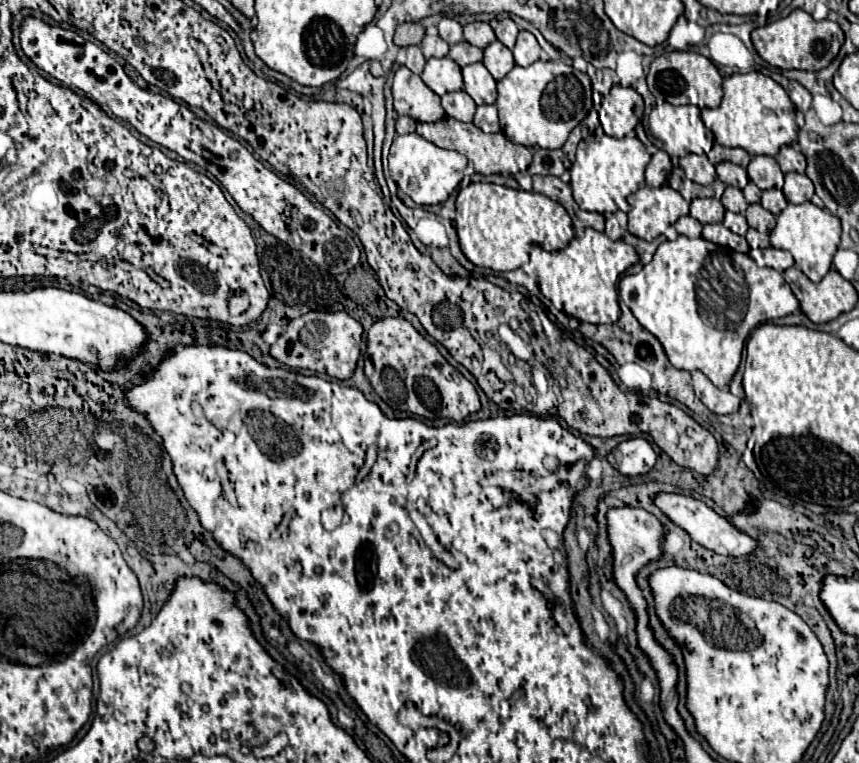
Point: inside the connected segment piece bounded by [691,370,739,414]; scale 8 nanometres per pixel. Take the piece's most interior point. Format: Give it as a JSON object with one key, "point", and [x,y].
{"point":[719,401]}

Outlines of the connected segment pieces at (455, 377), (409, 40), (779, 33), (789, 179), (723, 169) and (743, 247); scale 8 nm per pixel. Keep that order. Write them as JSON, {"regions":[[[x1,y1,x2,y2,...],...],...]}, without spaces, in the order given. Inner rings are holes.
{"regions":[[[405,318,377,320,367,334,365,376,375,392,395,410,413,412,423,418,449,418,461,422,471,412,479,410,475,386,455,370,439,350,423,338]],[[403,22,395,30,393,42,397,46,411,46,411,44,419,44,423,36,425,36,425,28,419,22]],[[793,10,789,16,771,22,767,26,755,28,751,32,753,46,757,54,775,68,781,70,821,70,829,66,829,62,837,56,843,44,843,30,833,20,815,20,805,10]],[[789,172,785,174,785,186,783,186,783,194,787,196,787,200,791,204,801,204,811,200,813,196,813,182,799,172]],[[719,162,717,166,717,176,721,182,725,182,727,186,735,186,735,188,745,188,749,182,749,176,745,172,745,168,731,164,731,162]],[[705,224,703,226,703,238,709,240,709,242,713,242,713,244,731,248,735,252,749,252,747,240,743,236,739,236,739,234,733,234,723,224]]]}

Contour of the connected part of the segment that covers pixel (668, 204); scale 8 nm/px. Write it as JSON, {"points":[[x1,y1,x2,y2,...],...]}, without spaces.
{"points":[[643,186,637,192,633,192,627,198,631,210,629,210,629,232,637,238,643,238,647,242,651,242,653,238,657,238,659,234,665,232,667,226,673,226,681,216,689,214,689,202,683,200,683,196,673,190,671,186,661,186,661,188,651,188,651,186]]}

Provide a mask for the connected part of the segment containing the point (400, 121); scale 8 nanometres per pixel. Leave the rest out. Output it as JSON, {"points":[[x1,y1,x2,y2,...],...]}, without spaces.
{"points":[[401,116,401,118,397,118,397,122,395,122,397,134,409,134,409,132,415,132,415,126,417,126,417,122,415,122,413,118,409,118,409,116]]}

